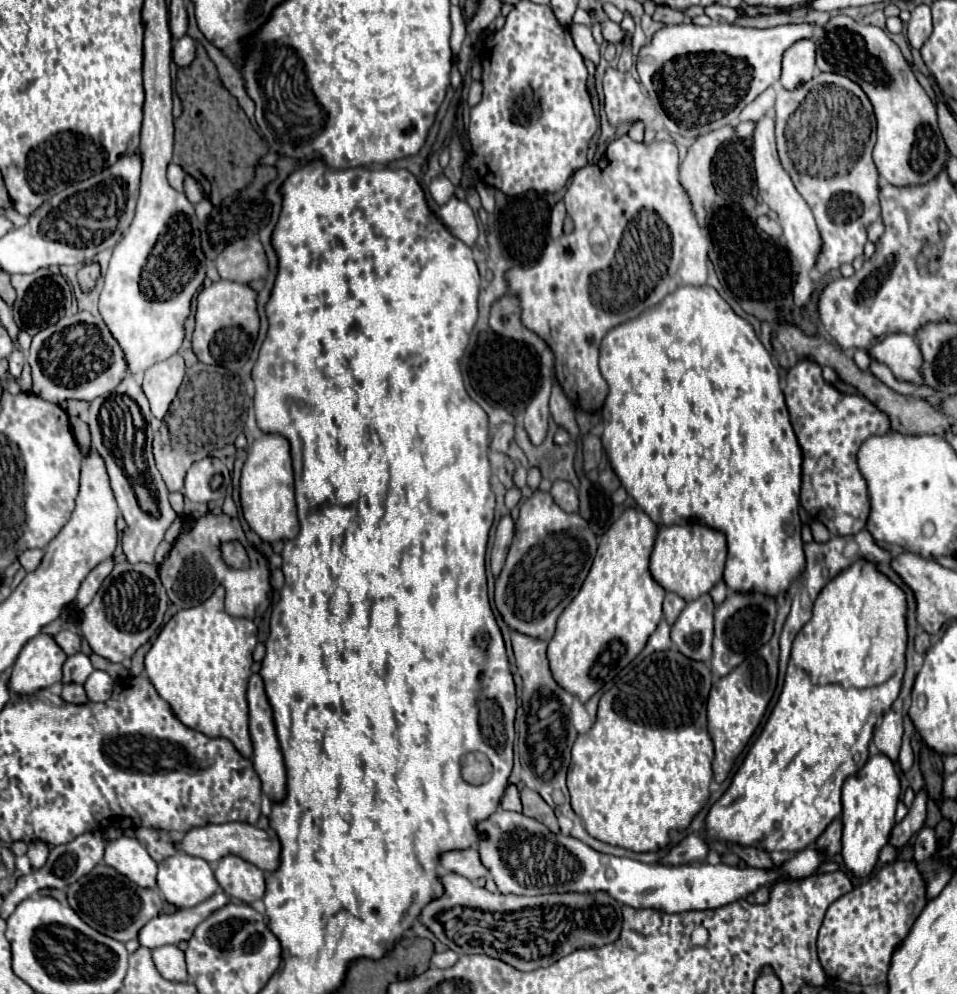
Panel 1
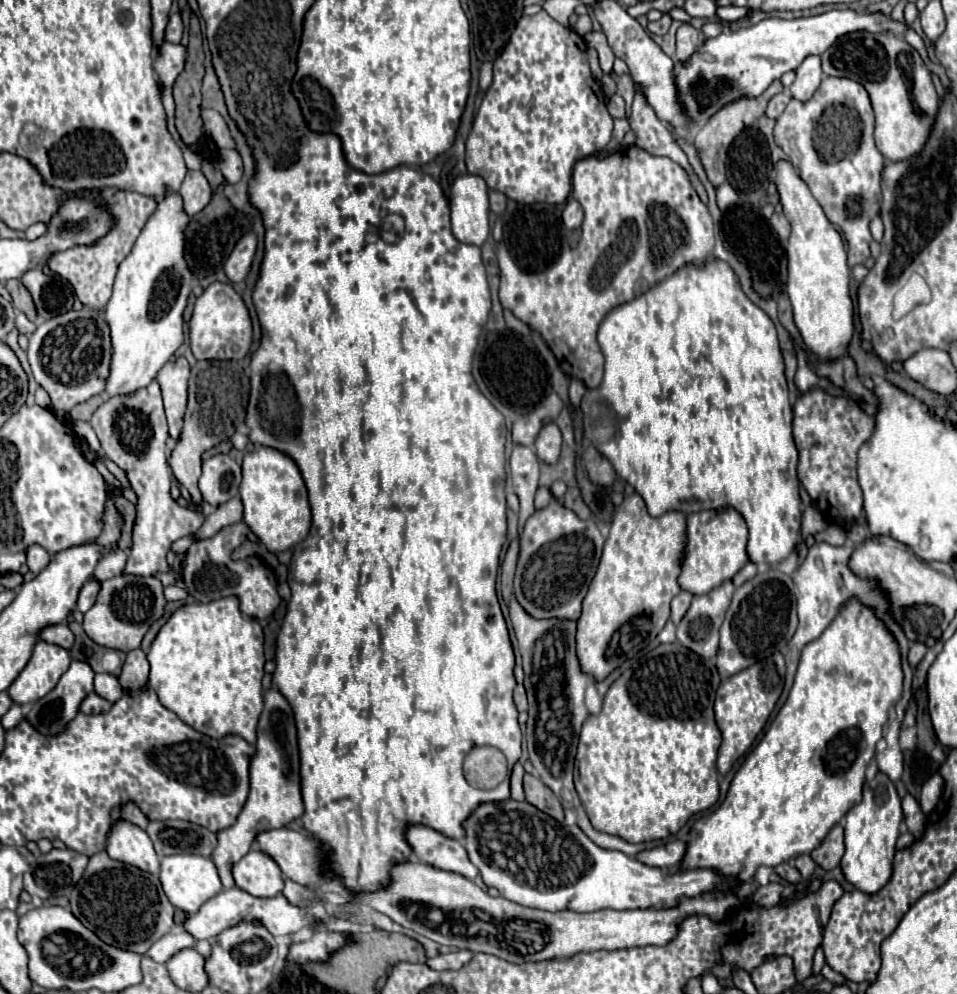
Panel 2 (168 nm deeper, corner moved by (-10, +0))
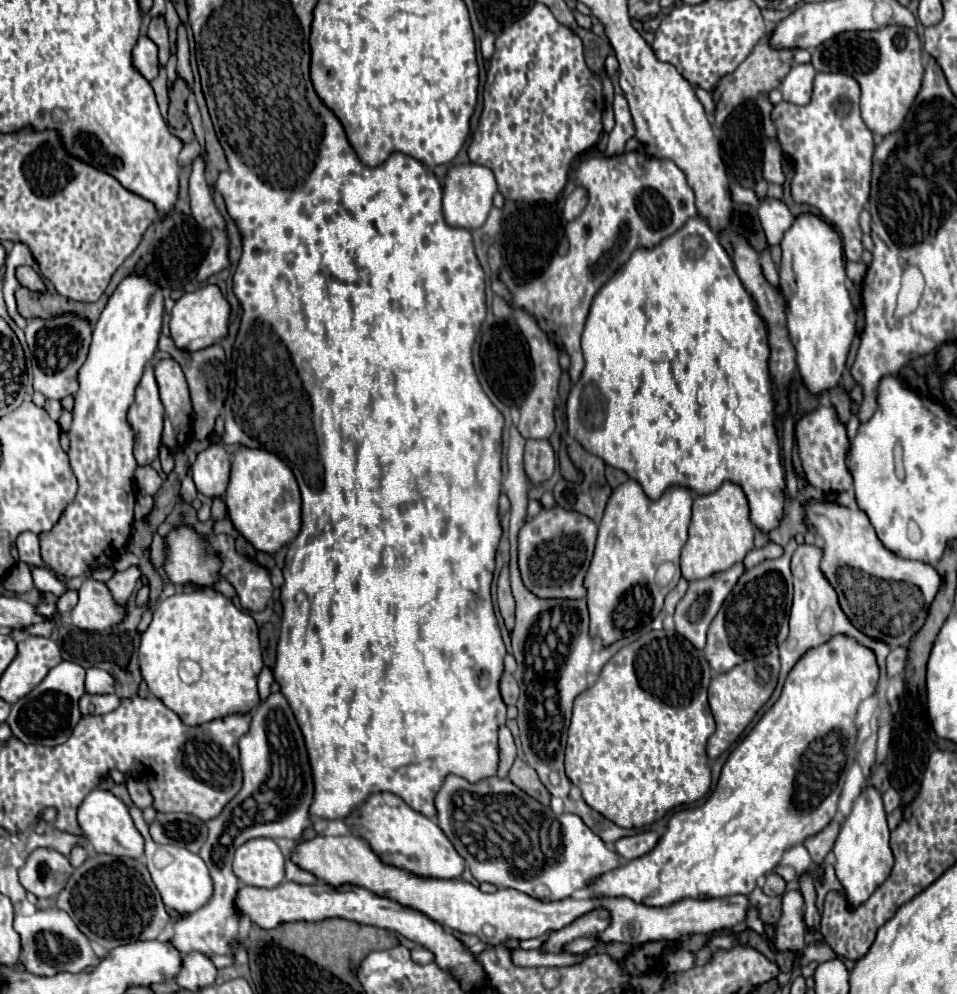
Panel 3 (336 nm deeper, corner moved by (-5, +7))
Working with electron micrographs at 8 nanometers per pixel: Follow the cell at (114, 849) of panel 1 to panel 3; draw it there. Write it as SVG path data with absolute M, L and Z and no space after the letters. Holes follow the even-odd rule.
M101 788L93 790L83 800L83 804L79 808L79 814L77 814L77 820L79 820L79 826L85 832L87 840L95 848L95 852L113 854L113 856L129 856L129 858L141 858L143 856L145 838L135 828L133 818L129 814L129 808L119 798L115 798L111 792L101 790Z

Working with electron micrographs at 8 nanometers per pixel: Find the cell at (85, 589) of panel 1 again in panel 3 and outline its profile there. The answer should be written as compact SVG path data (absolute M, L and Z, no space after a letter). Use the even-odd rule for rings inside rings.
M67 590L59 600L57 600L57 610L63 614L63 612L69 612L75 608L79 600L79 592L77 590Z

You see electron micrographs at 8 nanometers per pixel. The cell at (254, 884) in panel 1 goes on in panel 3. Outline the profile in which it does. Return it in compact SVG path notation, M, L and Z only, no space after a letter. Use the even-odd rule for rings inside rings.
M253 838L237 848L233 872L247 886L275 888L285 878L285 858L271 838Z

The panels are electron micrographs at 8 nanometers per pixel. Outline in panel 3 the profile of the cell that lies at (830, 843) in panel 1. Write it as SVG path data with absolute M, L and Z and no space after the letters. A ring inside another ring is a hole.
M831 822L825 830L821 830L817 836L811 836L809 840L805 840L805 848L807 852L811 854L813 862L815 864L823 864L827 854L833 850L833 844L837 840L837 834L839 834L839 824L837 822Z

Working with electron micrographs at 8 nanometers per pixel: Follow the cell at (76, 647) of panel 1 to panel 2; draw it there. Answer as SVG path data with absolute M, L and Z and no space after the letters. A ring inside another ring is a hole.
M58 623L54 627L42 627L42 635L38 635L38 639L54 643L54 645L64 647L64 649L70 649L74 643L74 635L68 629L68 625L64 625L64 623Z

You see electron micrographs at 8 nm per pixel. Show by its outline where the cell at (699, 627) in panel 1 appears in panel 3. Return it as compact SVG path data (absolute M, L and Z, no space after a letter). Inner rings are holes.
M733 564L729 570L723 570L723 572L715 572L713 576L707 576L705 580L695 580L695 582L689 582L689 588L687 588L687 594L681 598L681 602L677 604L677 610L675 610L675 630L685 636L695 648L703 650L705 648L705 634L707 634L707 628L709 624L713 622L715 614L719 612L723 600L729 596L729 592L733 590L733 584L737 584L739 576L743 574L743 564Z

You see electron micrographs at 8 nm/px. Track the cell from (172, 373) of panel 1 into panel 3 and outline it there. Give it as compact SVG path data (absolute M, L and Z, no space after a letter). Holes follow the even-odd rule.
M173 358L159 360L153 370L161 402L165 406L163 444L175 450L191 438L191 400L187 380L181 366Z

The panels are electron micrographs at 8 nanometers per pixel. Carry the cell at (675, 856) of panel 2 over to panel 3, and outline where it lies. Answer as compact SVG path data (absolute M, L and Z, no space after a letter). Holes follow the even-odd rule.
M649 830L649 832L641 832L641 834L635 834L635 836L627 836L627 838L621 838L617 844L615 844L615 850L621 858L625 860L635 860L635 858L641 858L645 854L649 854L657 842L659 842L659 834Z

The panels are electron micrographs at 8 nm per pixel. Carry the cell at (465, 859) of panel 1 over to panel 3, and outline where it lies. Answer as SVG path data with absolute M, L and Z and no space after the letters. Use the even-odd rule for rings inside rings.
M379 792L369 796L365 806L353 812L345 822L357 826L361 836L387 864L405 868L409 872L417 872L419 876L433 878L459 878L465 870L465 860L457 854L457 850L453 848L445 832L439 828L439 824L409 808L395 794Z

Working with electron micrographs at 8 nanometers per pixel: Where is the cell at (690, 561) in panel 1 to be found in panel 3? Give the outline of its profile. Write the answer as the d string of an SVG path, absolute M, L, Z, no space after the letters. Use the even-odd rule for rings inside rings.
M725 482L719 490L693 500L693 516L689 524L689 538L681 550L681 572L687 582L701 580L713 572L721 572L741 562L749 550L753 550L755 528L749 520L749 506L745 494L737 484Z

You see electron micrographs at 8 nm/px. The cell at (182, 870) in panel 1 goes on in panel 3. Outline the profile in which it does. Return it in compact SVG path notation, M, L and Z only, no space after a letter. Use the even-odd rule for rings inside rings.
M131 806L129 808L137 828L141 828L141 834L145 836L145 858L147 858L147 868L151 872L151 878L157 886L157 890L161 892L161 898L165 900L165 906L167 908L173 908L177 910L179 914L191 914L195 912L197 908L201 908L203 904L207 904L209 896L213 894L213 880L211 880L211 874L205 866L205 862L201 860L199 854L195 852L189 852L187 848L179 848L179 846L163 846L163 844L157 844L149 838L149 832L147 832L147 824L143 822L143 814L137 806Z

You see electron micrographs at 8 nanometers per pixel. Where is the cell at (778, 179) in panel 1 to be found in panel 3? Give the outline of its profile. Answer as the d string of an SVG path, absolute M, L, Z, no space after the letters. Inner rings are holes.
M805 212L795 216L781 240L783 260L779 266L781 292L787 306L787 328L797 350L797 368L803 384L821 394L839 384L849 346L855 336L857 314L845 288L845 264L841 238L823 218Z

